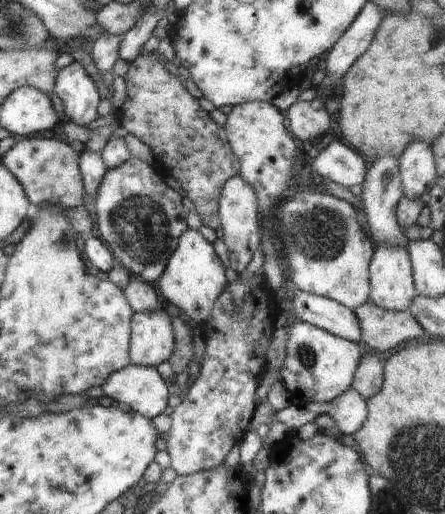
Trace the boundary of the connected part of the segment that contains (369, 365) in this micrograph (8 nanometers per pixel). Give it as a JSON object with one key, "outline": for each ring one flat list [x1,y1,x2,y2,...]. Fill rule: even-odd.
{"outline":[[366,351,360,360,351,386,365,400,369,400,381,391,383,385,383,362,374,351]]}

